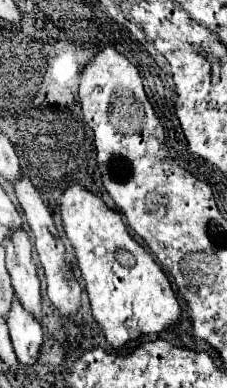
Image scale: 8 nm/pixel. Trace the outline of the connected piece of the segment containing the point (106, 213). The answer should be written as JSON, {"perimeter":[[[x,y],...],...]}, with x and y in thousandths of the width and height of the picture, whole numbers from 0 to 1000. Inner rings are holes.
{"perimeter":[[[313,479],[269,515],[269,562],[374,722],[410,820],[445,840],[471,881],[524,902],[612,866],[718,851],[753,856],[797,820],[789,768],[718,691],[577,613],[533,552],[489,541],[436,505],[383,495],[366,479]],[[524,644],[559,644],[586,660],[586,686],[542,686],[515,670]]]}

